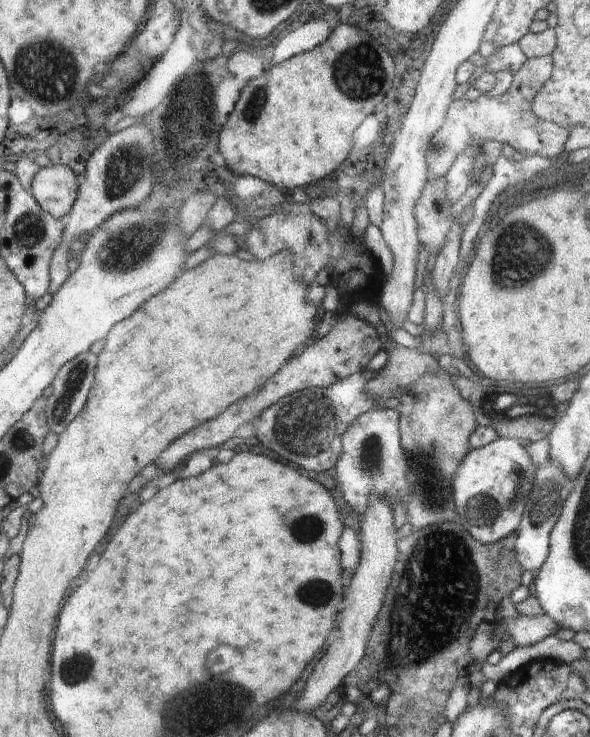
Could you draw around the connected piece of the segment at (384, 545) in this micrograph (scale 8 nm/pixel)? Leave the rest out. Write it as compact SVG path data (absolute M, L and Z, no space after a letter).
M379 497L372 498L367 511L357 521L357 530L361 540L361 557L347 589L344 609L336 622L338 639L330 644L326 654L312 668L304 688L304 696L300 698L302 706L298 706L298 710L304 708L307 713L314 712L322 705L328 694L343 684L344 676L352 672L366 654L372 624L376 622L376 616L382 608L382 600L398 558L397 529L394 526L392 506L386 501Z

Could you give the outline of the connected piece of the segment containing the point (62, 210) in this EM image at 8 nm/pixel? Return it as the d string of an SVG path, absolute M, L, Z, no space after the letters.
M68 165L41 167L32 179L30 192L56 220L62 220L78 198L76 177Z

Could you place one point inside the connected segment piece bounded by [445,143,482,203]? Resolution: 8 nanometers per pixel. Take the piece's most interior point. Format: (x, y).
(458, 178)

